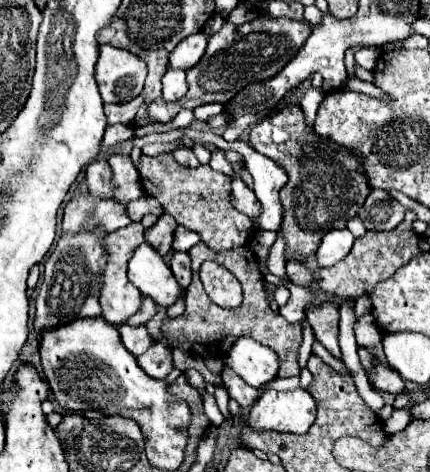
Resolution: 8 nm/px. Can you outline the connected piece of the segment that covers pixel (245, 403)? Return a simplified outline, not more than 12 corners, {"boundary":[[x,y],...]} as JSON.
{"boundary":[[228,366],[220,376],[242,408],[252,406],[260,396]]}

